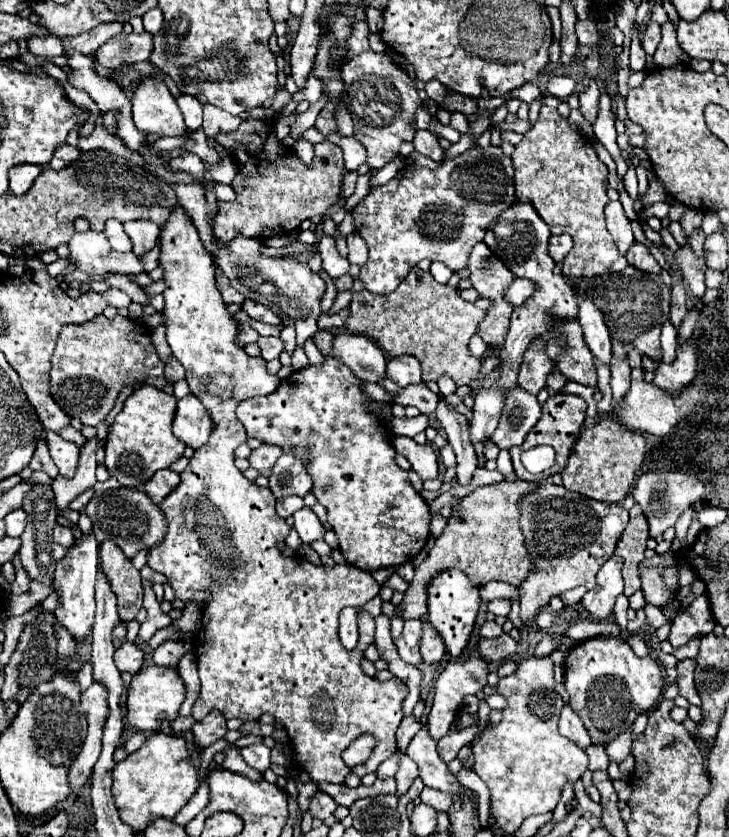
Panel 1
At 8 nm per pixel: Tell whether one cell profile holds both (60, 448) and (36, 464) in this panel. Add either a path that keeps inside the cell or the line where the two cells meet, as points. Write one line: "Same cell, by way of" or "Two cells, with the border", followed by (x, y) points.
Two cells, with the border (44, 438), (46, 439), (46, 444), (48, 444), (51, 459), (55, 462), (55, 465), (57, 466), (58, 476)

